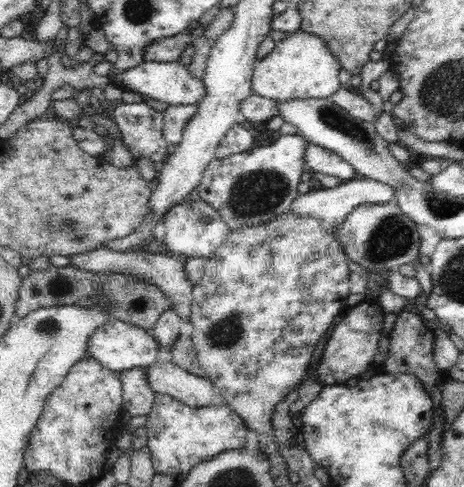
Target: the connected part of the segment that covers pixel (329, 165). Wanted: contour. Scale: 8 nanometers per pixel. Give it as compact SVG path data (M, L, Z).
M308 144L303 154L305 167L312 172L334 175L344 182L358 177L358 173L347 161L324 147Z

